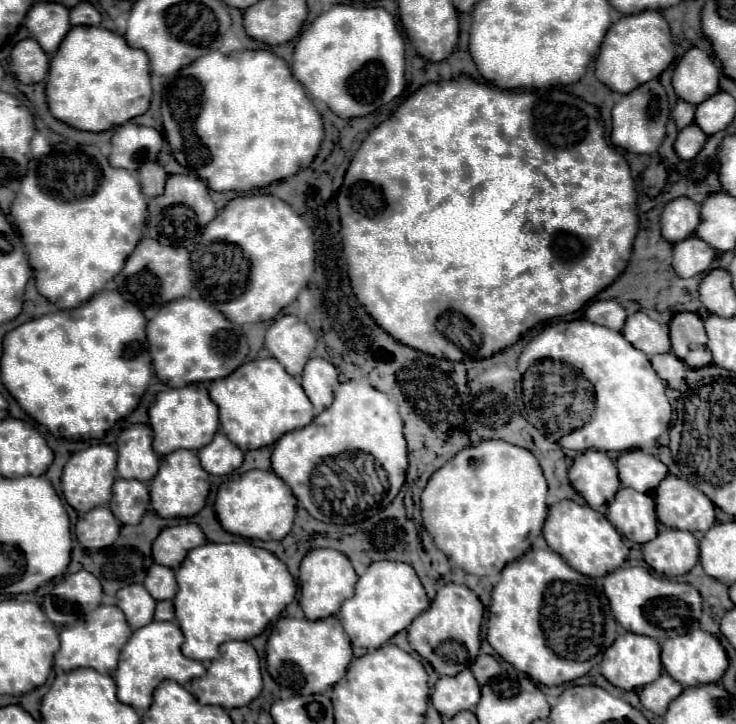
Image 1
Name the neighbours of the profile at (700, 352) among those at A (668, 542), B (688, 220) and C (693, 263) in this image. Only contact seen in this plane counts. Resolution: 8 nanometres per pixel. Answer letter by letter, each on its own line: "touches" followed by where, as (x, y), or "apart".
A: apart
B: apart
C: apart

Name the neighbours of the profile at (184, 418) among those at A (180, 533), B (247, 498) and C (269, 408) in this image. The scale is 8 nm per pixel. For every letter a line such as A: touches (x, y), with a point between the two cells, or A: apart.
A: apart
B: apart
C: touches (215, 405)

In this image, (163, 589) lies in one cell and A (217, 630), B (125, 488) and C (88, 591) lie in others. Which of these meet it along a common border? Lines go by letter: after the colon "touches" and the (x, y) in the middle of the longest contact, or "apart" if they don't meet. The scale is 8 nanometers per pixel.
A: touches (176, 585)
B: apart
C: apart

